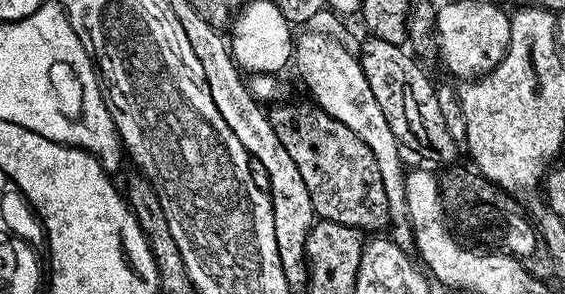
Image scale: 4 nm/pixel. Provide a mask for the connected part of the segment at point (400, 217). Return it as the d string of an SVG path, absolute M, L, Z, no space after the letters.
M306 32L294 39L293 70L299 73L301 81L307 85L312 94L314 105L325 111L330 118L345 124L353 136L357 136L373 152L373 160L377 160L377 172L381 172L381 184L385 184L387 207L391 213L389 219L389 238L403 250L410 251L415 245L415 234L411 230L411 221L405 200L405 169L399 160L401 147L397 136L393 136L393 128L389 128L389 120L385 120L385 112L381 112L381 104L377 104L373 92L369 92L369 80L365 80L365 72L361 68L358 57L342 46L343 42L329 35Z

